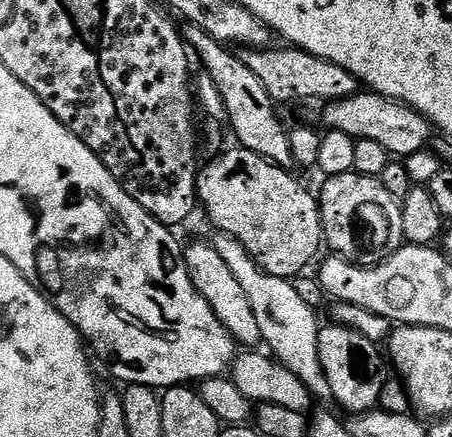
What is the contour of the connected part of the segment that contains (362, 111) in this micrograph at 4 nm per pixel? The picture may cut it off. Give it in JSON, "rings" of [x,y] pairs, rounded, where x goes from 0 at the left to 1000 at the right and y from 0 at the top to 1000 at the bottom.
{"rings":[[[796,208],[759,231],[735,231],[717,249],[723,252],[715,259],[715,277],[723,284],[726,297],[763,300],[763,309],[785,316],[788,323],[825,318],[825,327],[843,327],[843,336],[852,336],[852,346],[874,364],[896,364],[923,346],[947,339],[958,323],[958,288],[940,272],[940,263],[931,263],[914,245],[889,240],[885,231],[845,222],[841,213]]]}

